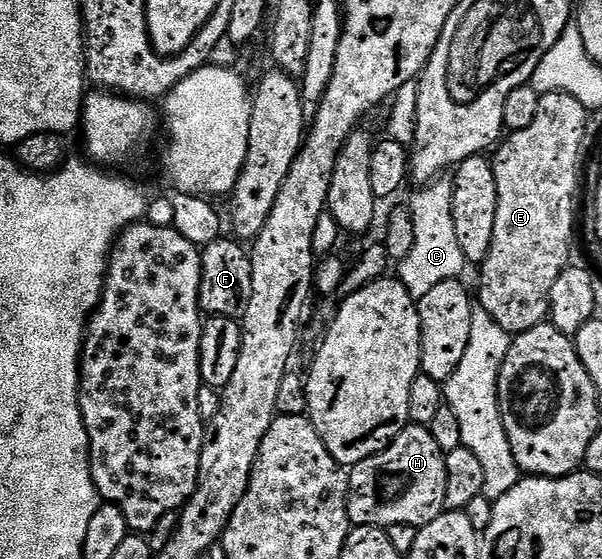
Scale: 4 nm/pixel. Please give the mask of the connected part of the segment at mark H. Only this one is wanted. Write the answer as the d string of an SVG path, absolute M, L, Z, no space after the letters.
M409 423L402 429L398 438L394 438L379 452L362 462L351 465L348 477L348 519L356 526L375 526L388 529L395 524L414 526L417 530L425 524L434 522L445 512L446 502L446 453L434 440L434 434L428 426Z

